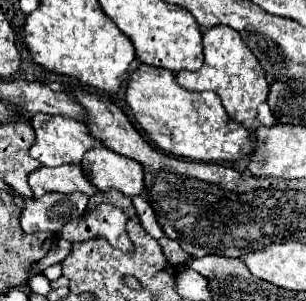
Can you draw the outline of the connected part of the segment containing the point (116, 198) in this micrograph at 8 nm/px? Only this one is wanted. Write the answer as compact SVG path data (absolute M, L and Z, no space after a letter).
M111 190L111 192L99 192L95 198L89 200L87 204L87 210L85 212L93 212L99 204L111 204L115 208L121 208L121 210L127 210L129 216L135 216L135 208L131 204L131 198L125 196L125 194L119 194L119 190Z

